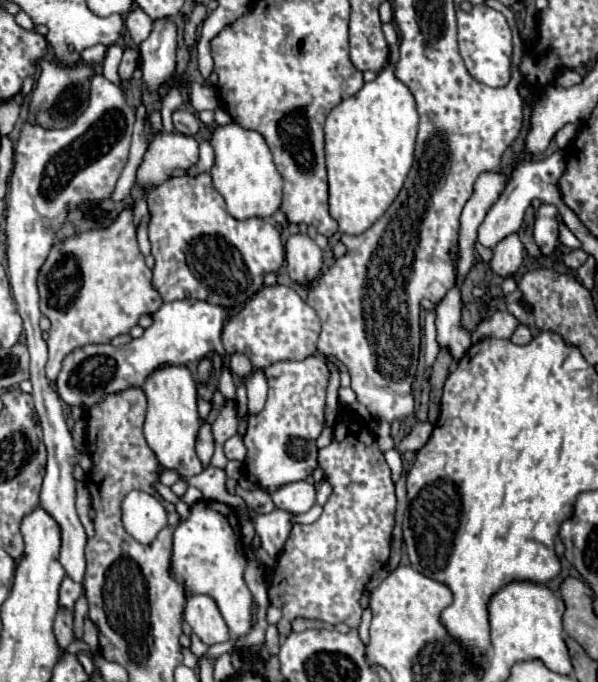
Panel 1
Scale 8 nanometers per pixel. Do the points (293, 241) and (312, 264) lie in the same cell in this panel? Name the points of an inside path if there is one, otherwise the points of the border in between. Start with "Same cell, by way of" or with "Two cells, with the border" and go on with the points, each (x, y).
Same cell, by way of (310, 252)

